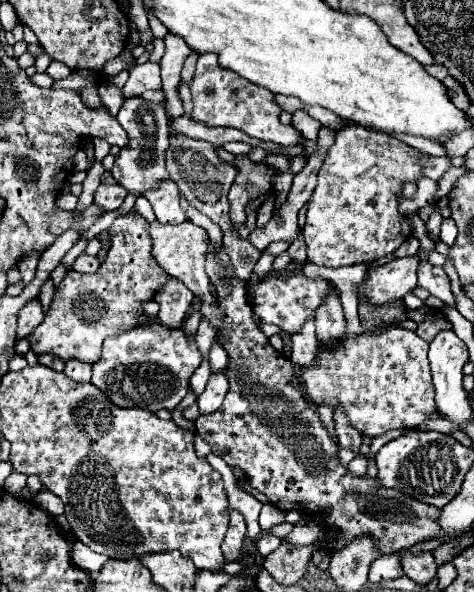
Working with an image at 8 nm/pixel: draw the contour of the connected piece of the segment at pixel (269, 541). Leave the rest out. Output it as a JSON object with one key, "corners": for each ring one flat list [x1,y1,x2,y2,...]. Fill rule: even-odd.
{"corners":[[265,530,265,534,255,540,255,546,257,546,257,550,259,550,261,556,269,556,271,552,275,552,281,546,281,542,283,542,281,538,277,538,269,530]]}

